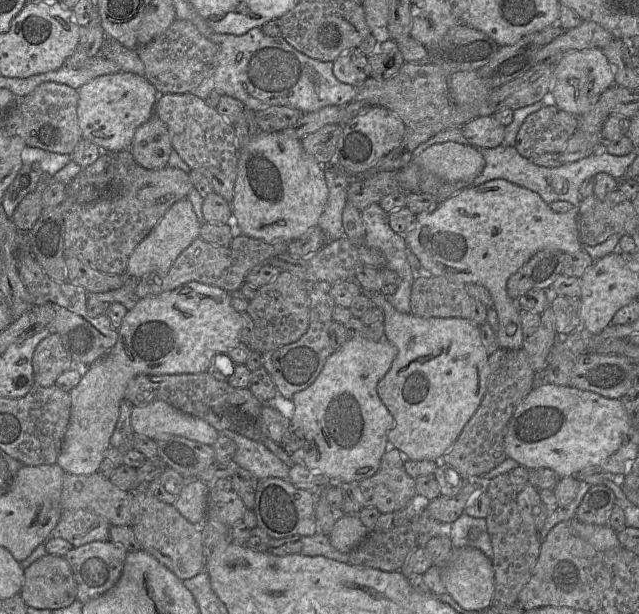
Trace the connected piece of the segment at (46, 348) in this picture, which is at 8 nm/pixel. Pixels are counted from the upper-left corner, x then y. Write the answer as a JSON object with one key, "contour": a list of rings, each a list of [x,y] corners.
{"contour":[[[50,332],[35,348],[32,357],[34,384],[50,387],[65,371],[73,368],[73,361],[66,352],[60,336]]]}

